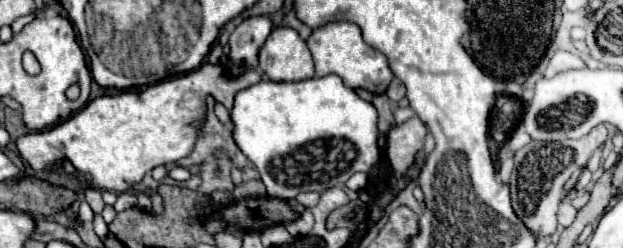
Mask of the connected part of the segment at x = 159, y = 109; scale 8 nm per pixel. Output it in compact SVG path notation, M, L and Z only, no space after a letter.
M204 63L194 71L169 77L142 92L123 90L116 95L102 95L54 129L20 137L18 151L36 171L52 167L56 161L70 159L80 173L88 175L92 187L126 193L130 185L140 183L154 167L176 163L192 153L206 123L208 95L231 110L234 95L258 81L258 71L248 71L236 77L234 83L234 77L224 65Z

